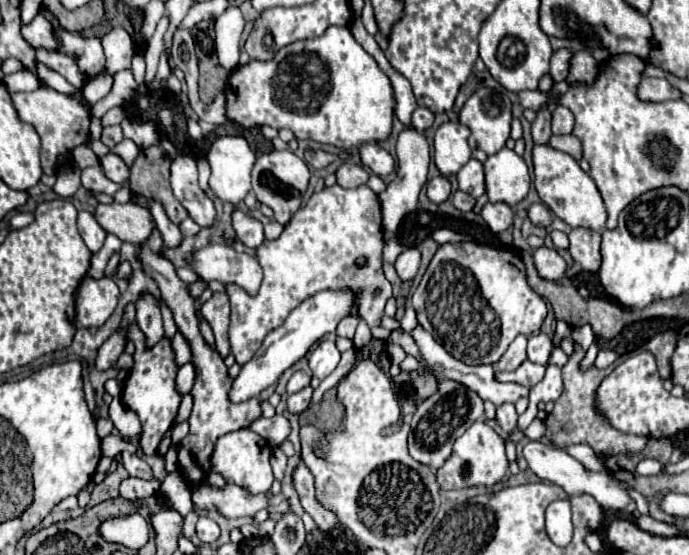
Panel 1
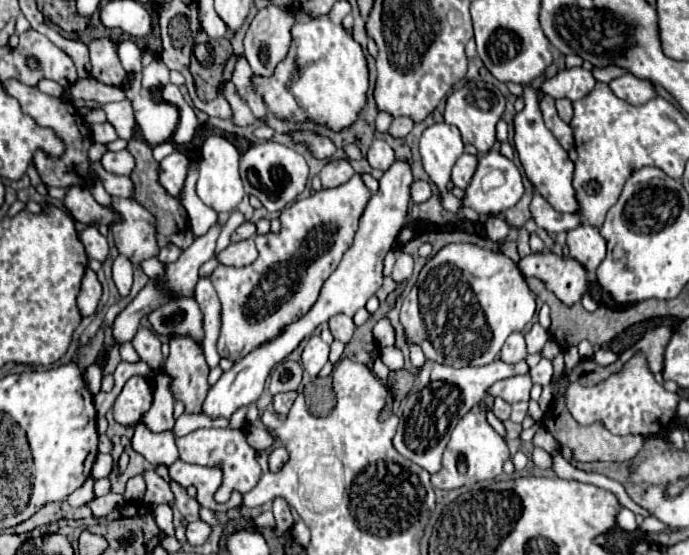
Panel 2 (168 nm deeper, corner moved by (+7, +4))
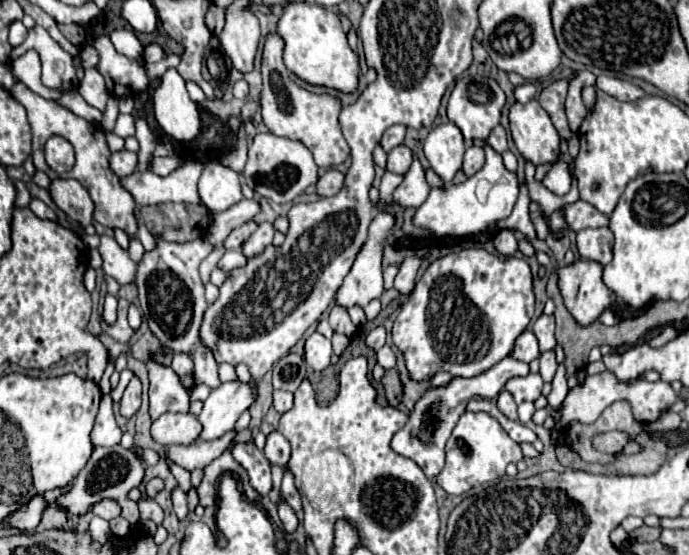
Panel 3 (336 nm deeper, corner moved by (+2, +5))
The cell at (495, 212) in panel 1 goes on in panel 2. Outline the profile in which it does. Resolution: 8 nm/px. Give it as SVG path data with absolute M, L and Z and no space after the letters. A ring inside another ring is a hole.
M490 215L484 225L486 225L488 237L490 237L492 241L496 241L496 243L504 241L504 237L508 235L508 225L506 225L506 221L500 219L498 215Z

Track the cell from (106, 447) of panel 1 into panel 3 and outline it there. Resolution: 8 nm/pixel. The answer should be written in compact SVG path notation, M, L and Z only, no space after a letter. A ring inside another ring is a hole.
M169 462L169 466L171 466L171 472L173 472L173 476L175 476L179 488L187 494L187 492L193 488L193 484L191 484L191 474L189 474L185 468L181 468L181 466L173 464L173 462Z

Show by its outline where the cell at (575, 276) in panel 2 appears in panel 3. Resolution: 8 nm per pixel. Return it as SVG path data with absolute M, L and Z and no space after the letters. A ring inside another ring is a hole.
M577 260L571 266L559 268L559 290L565 306L579 326L589 326L599 320L601 312L615 304L613 292L603 284L603 266L591 260Z

